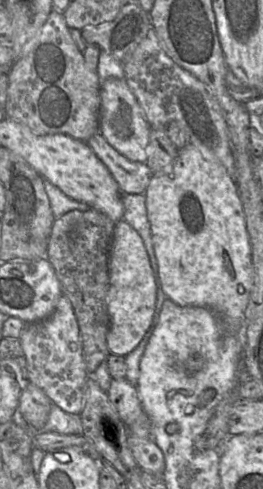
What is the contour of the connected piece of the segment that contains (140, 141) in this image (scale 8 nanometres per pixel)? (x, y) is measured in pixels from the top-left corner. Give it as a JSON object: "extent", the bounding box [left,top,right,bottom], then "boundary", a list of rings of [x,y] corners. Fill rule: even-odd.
{"extent":[99,77,151,162],"boundary":[[[110,77],[100,87],[99,133],[120,154],[131,161],[146,162],[151,127],[145,113],[124,78]]]}

